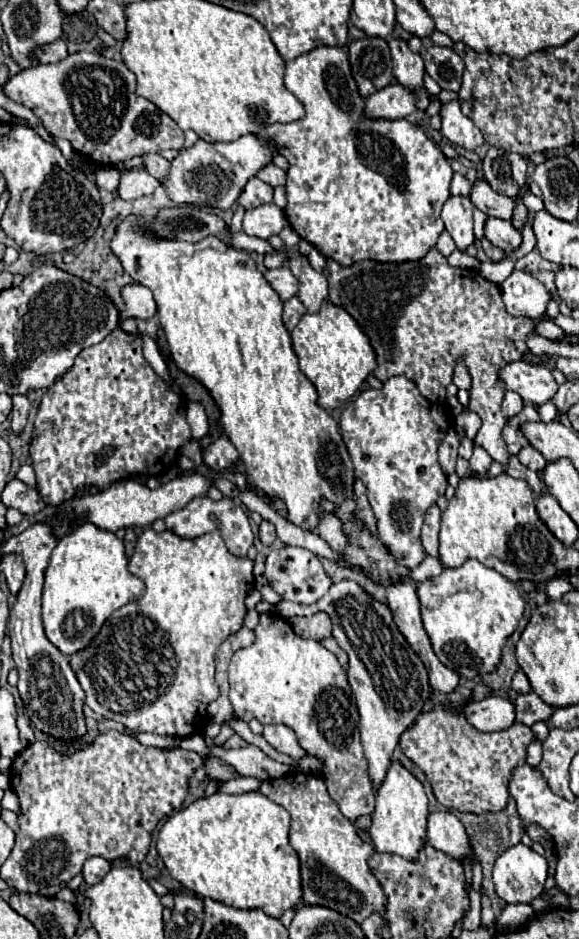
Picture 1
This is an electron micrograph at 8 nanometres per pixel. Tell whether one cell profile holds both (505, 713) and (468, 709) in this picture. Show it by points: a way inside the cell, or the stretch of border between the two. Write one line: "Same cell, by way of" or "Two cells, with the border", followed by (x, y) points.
Same cell, by way of (491, 704)

